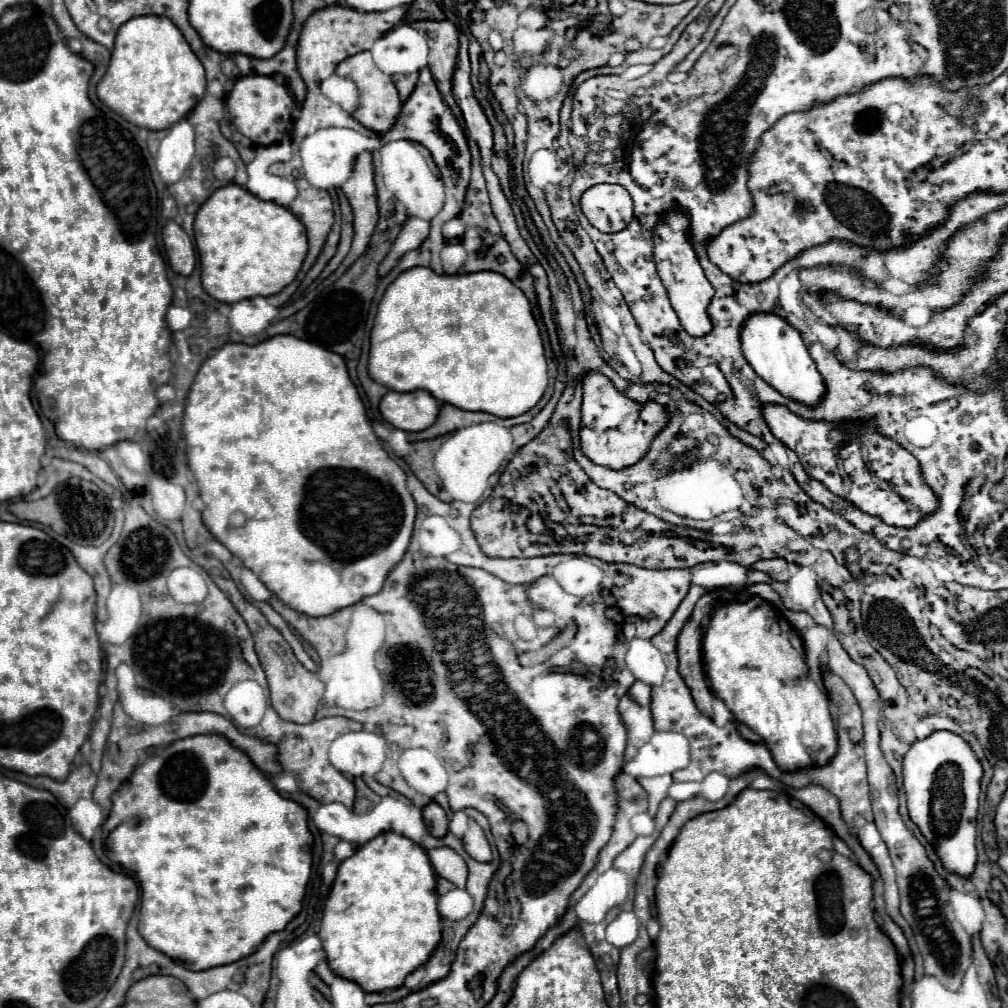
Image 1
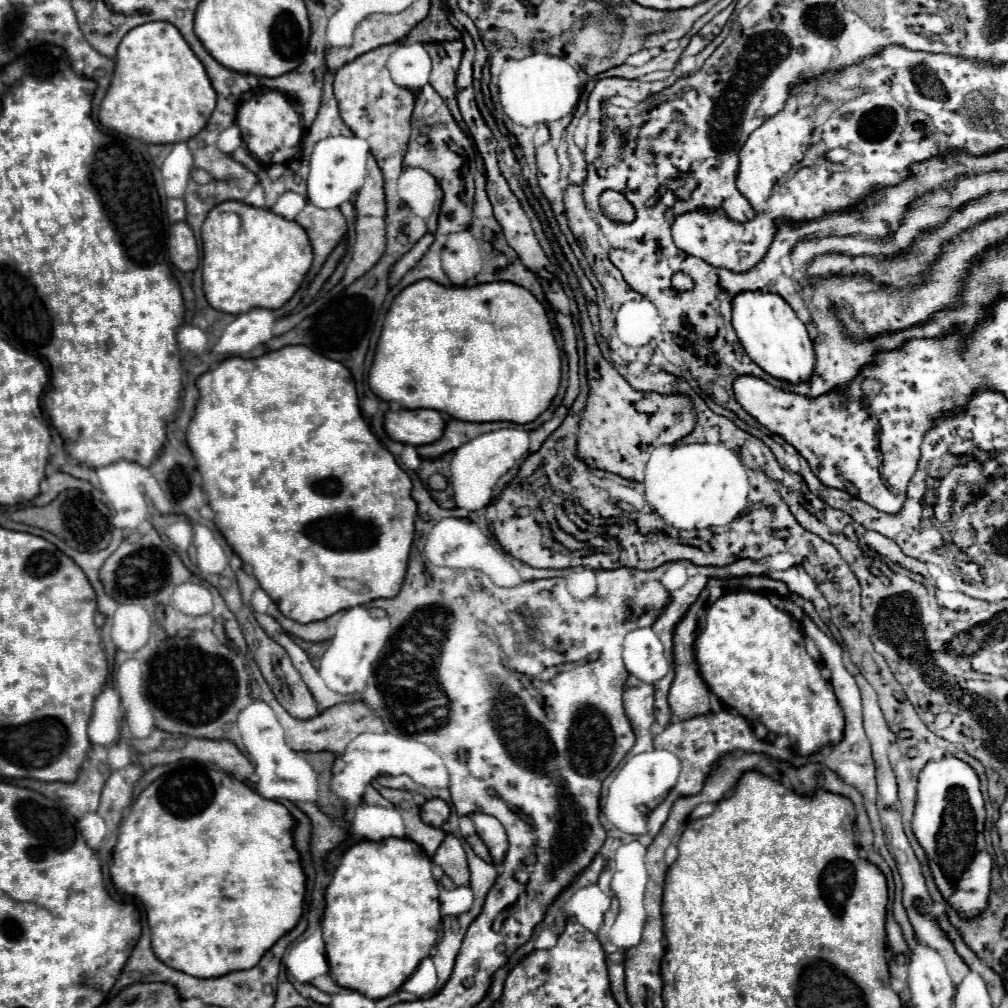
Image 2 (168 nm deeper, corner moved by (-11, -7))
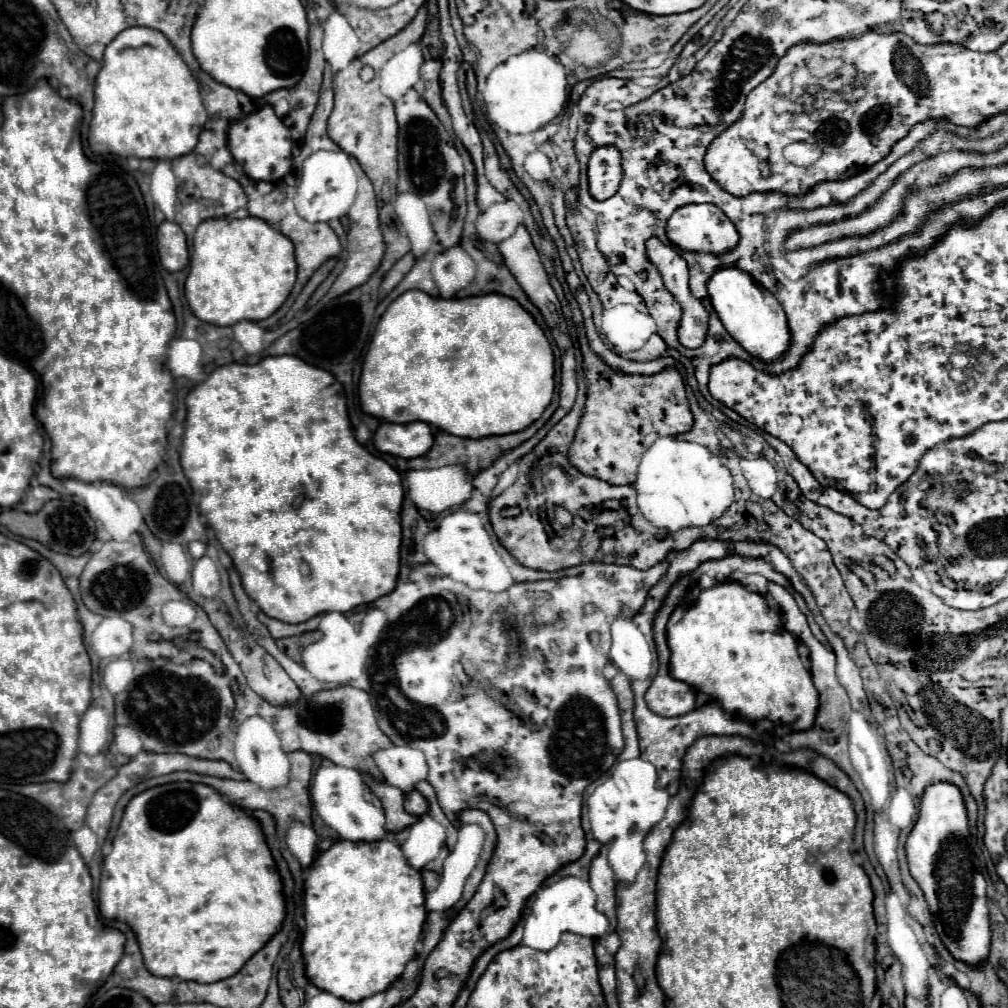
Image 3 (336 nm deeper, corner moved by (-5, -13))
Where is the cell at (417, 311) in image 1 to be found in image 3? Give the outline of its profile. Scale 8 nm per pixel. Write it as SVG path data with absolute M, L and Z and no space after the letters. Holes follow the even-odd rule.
M408 290L402 296L398 296L382 314L376 332L372 336L368 354L364 358L362 376L358 382L358 396L360 396L360 408L362 412L394 424L406 424L406 422L426 422L434 428L440 428L448 434L460 436L460 438L484 438L484 436L500 436L500 434L512 434L528 428L534 420L538 420L544 412L544 408L550 404L554 396L554 354L550 348L550 342L546 340L542 328L514 302L512 298L502 298L502 294L484 294L484 296L470 296L470 298L432 298L422 290Z

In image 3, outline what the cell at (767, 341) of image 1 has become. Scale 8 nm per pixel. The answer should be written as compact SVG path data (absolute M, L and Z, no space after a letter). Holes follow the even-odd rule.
M736 266L718 268L708 278L706 286L708 286L710 302L718 318L722 320L724 328L748 354L772 362L778 360L788 350L790 330L780 302L764 286L760 286L748 272Z

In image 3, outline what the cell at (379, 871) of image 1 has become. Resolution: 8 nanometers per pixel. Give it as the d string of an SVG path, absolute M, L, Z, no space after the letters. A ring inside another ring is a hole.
M338 840L324 850L308 870L304 880L304 920L304 976L324 992L346 1002L360 1002L376 992L384 992L396 978L400 978L404 966L414 958L422 924L426 920L422 876L408 866L400 846L392 840Z

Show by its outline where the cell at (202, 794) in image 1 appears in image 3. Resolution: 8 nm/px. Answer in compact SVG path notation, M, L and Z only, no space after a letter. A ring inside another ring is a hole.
M176 782L166 786L150 788L138 796L134 796L120 820L118 832L112 842L112 852L104 858L102 864L102 880L98 888L98 910L108 920L126 922L132 932L136 934L136 940L140 944L146 968L154 976L164 978L178 978L178 980L194 980L194 982L218 982L218 978L230 978L230 974L236 974L242 968L242 962L254 954L254 950L260 950L282 926L284 920L284 898L282 898L282 884L280 876L274 868L272 854L266 846L264 834L260 824L244 814L240 808L230 806L216 790L204 784L190 784L190 782Z

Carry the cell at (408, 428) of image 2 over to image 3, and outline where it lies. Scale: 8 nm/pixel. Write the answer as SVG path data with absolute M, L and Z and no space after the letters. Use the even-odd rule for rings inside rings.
M384 422L374 432L374 446L382 454L400 458L418 458L430 450L434 442L432 428L426 422L390 424Z

